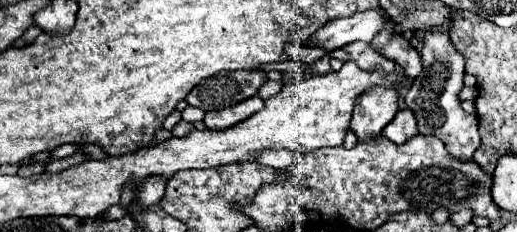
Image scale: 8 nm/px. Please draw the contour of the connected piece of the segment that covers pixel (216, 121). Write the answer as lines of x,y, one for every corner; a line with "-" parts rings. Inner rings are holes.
255,95
253,99
245,99
245,101
241,101
241,103
233,105
233,107
229,107
229,109
205,113
203,123
205,123
207,129
211,129
211,131
225,131
225,129
229,129
229,127
233,127
233,125
237,125
237,123
249,119
249,115
261,111
263,107
265,107
263,99
261,99
259,95

